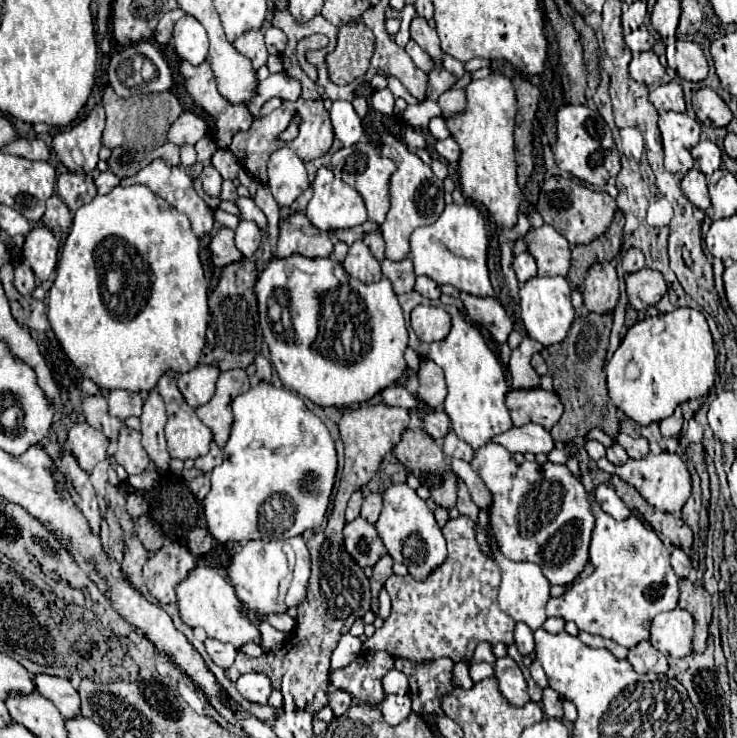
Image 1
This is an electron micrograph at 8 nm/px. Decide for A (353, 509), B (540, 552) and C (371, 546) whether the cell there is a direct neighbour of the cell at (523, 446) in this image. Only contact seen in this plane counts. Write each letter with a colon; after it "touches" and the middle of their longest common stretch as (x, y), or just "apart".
A: apart
B: touches (509, 450)
C: apart

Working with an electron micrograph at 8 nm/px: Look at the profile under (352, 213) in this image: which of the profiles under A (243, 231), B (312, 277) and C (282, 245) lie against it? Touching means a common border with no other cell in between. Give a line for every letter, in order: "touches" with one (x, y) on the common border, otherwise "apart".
A: apart
B: apart
C: touches (315, 226)

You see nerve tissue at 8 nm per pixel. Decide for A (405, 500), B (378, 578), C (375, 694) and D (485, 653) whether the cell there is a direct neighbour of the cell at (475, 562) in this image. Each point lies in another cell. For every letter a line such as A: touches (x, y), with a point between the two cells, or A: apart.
A: touches (439, 562)
B: touches (386, 579)
C: touches (379, 650)
D: touches (478, 644)

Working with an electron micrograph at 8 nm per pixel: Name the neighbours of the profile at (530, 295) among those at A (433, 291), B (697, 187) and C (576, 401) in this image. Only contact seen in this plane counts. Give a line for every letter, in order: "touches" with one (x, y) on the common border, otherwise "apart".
A: apart
B: apart
C: touches (565, 336)

